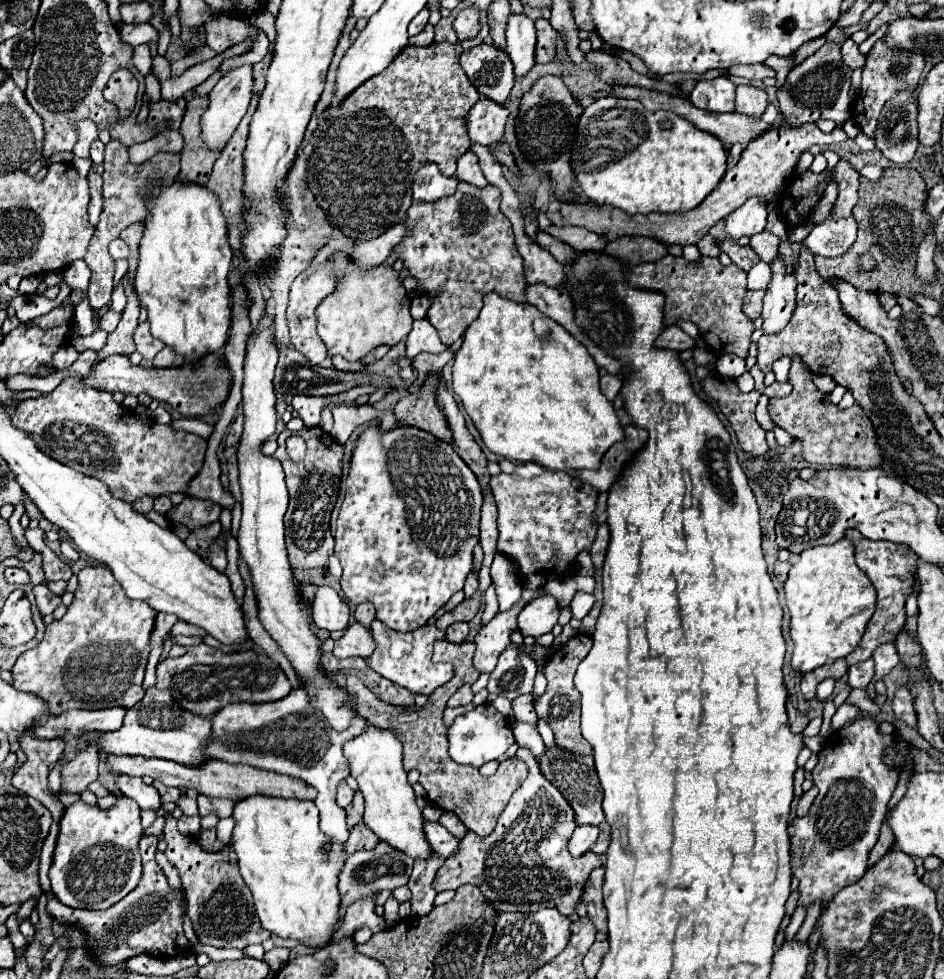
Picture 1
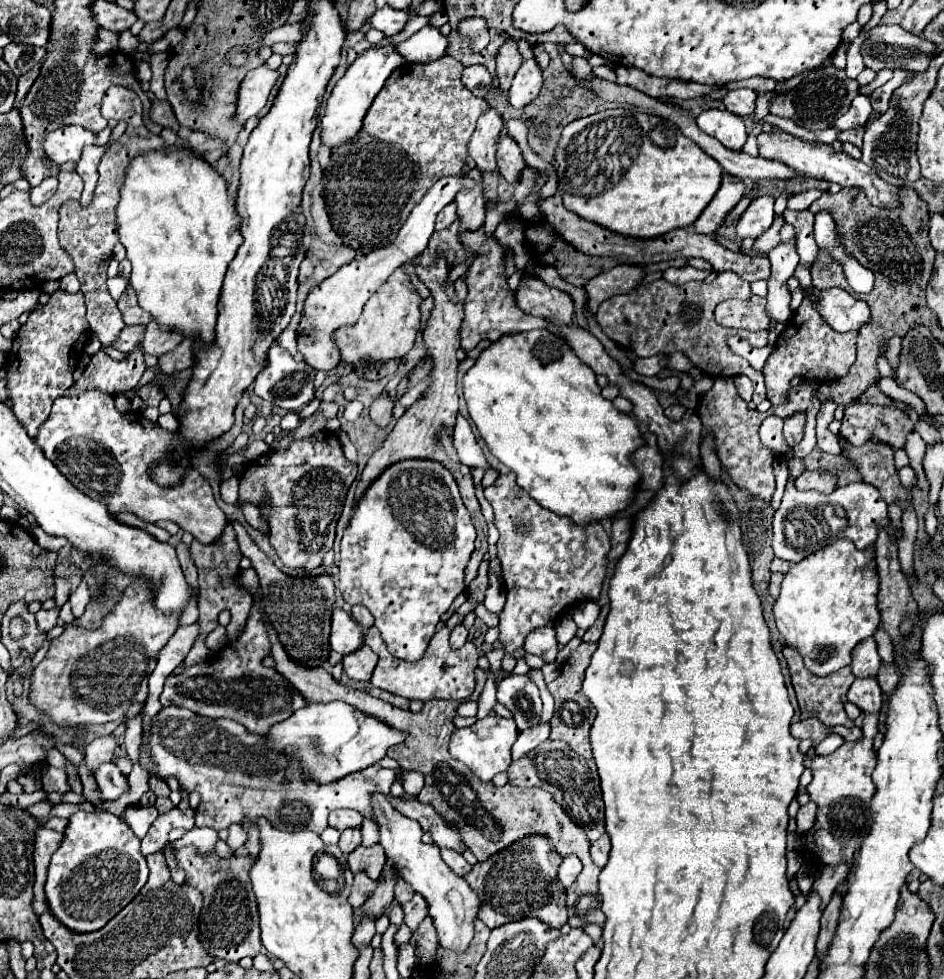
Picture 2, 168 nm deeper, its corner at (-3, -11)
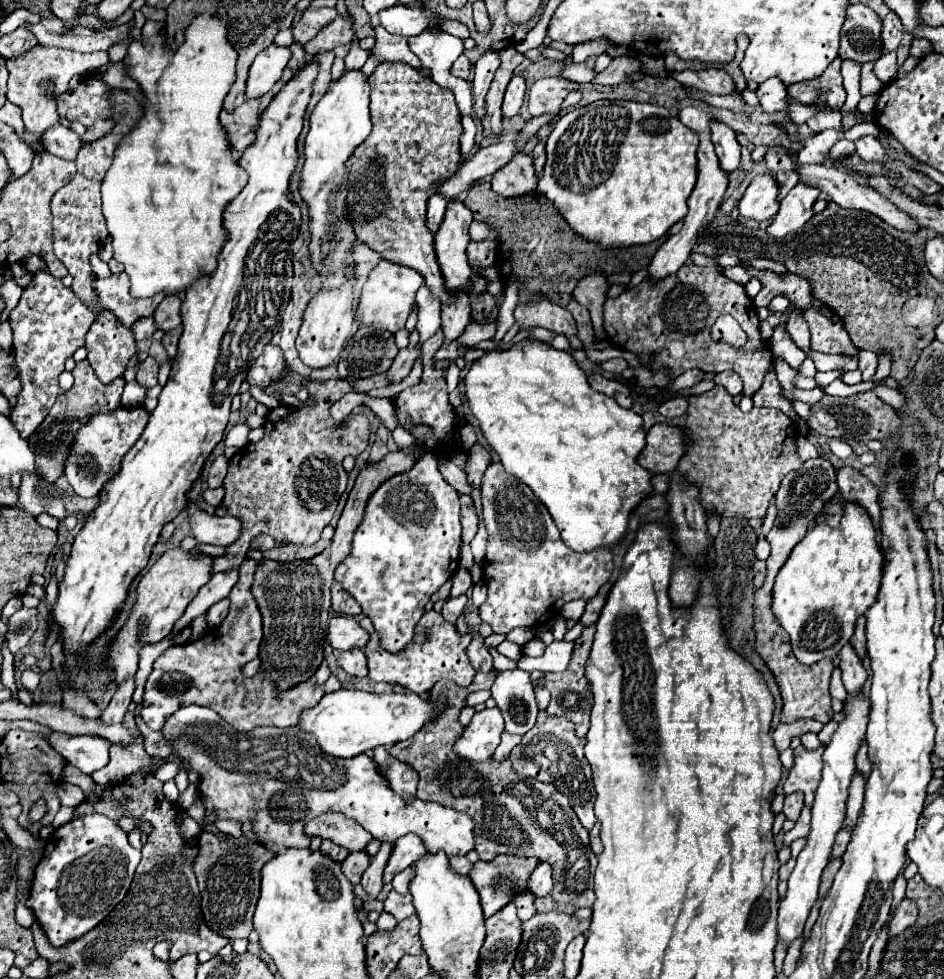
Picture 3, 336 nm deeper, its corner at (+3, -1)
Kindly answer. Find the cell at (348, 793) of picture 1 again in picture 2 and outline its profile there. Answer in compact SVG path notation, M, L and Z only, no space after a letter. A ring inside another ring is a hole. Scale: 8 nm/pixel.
M338 809L330 813L330 827L344 831L344 829L360 829L362 827L362 815L354 809Z

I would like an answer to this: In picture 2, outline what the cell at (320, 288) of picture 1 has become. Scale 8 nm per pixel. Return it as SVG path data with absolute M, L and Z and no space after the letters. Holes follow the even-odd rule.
M464 175L438 179L426 191L422 201L412 209L410 217L406 219L406 223L398 231L396 239L388 247L382 247L378 251L368 253L364 257L364 261L352 261L352 263L344 265L342 269L338 269L338 273L334 273L332 277L328 277L316 289L310 291L306 303L304 303L304 317L302 317L300 327L298 327L298 351L302 353L304 361L310 367L314 367L318 371L332 371L336 365L340 365L340 351L334 343L336 329L340 329L342 323L356 323L366 299L388 279L388 275L394 273L394 269L398 269L406 261L412 261L414 257L418 257L426 249L428 239L434 233L436 215L448 203L454 201L458 191L470 189L470 187L474 187L474 181L464 177Z

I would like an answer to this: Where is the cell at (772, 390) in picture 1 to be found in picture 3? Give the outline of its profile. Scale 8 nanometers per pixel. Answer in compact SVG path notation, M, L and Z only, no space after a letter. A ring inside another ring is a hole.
M714 385L702 395L688 397L684 455L678 471L700 487L704 509L748 519L764 517L784 475L802 465L796 455L796 435L796 425L780 409L754 407L742 413L732 395L722 385Z

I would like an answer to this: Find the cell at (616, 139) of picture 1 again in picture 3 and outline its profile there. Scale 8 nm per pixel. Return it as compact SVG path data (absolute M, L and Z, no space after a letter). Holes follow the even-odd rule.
M596 101L568 111L556 121L546 141L548 159L538 193L556 205L574 233L598 241L604 249L652 243L688 213L686 201L696 185L696 151L696 133L682 125L674 111L652 103Z

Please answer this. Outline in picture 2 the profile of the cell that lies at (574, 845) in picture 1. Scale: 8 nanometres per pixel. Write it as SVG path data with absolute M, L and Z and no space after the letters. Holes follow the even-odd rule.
M574 855L564 857L564 861L562 861L560 869L558 869L558 881L560 881L560 885L562 887L570 887L580 871L582 871L582 863L580 863L578 857L574 857Z

